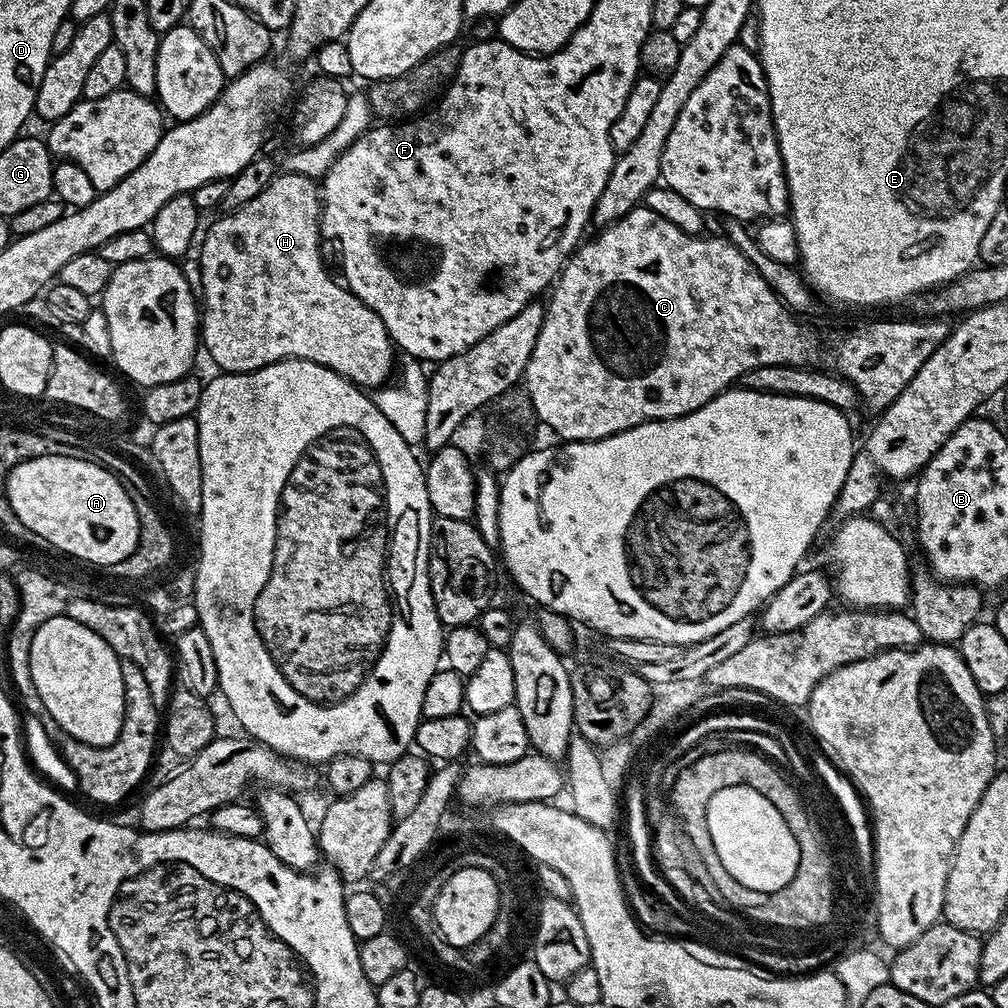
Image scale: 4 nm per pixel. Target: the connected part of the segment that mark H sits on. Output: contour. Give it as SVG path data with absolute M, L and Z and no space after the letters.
M284 172L273 178L266 186L266 190L258 194L258 198L246 202L246 206L242 206L237 212L221 215L221 220L216 220L209 226L208 233L204 236L204 245L198 251L204 292L202 295L202 348L203 351L204 348L208 351L209 358L220 367L217 369L224 372L253 372L279 360L309 360L334 370L365 390L375 390L389 383L388 375L392 372L392 376L394 372L394 362L392 366L394 345L392 339L388 337L382 318L378 318L378 314L374 314L374 310L370 310L370 306L363 304L339 279L336 281L328 273L328 268L320 257L320 244L322 245L320 205L317 181L311 180L308 176L299 176L297 172Z

